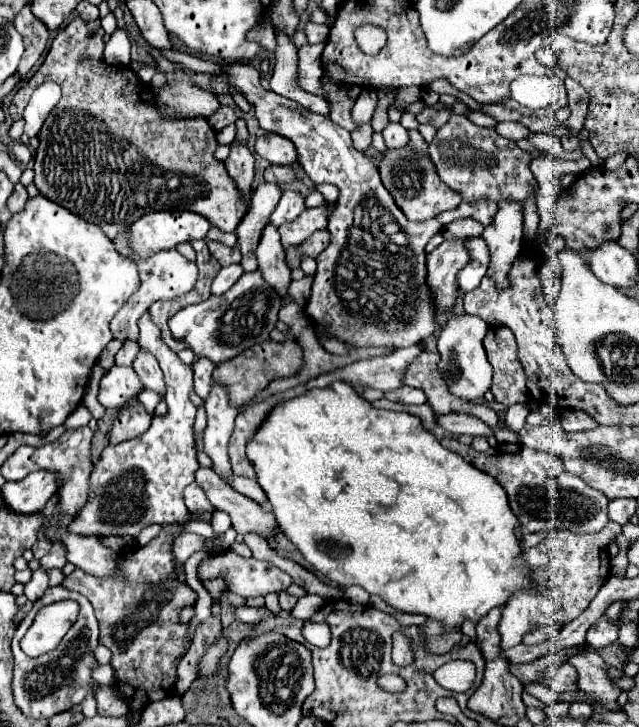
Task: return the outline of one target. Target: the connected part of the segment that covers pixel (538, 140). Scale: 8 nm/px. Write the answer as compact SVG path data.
M531 133L528 141L532 146L548 152L549 155L553 155L556 158L576 160L578 157L582 157L582 151L580 149L576 149L576 151L564 151L560 140L548 134Z

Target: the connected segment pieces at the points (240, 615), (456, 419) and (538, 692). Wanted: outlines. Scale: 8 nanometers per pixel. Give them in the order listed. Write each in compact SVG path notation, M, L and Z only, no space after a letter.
M242 606L235 607L234 616L236 619L244 623L258 623L266 617L273 616L273 614L268 611L266 606L263 606L259 609L255 607Z
M448 413L448 415L434 415L434 417L436 417L440 427L444 427L446 431L450 431L454 435L456 433L458 435L468 433L474 437L478 437L478 435L490 437L492 435L492 429L484 421L480 421L478 417L468 415L468 413Z
M530 685L530 689L524 689L524 691L534 695L534 697L538 697L544 705L554 705L554 703L560 701L558 695L550 687L546 687L546 685Z

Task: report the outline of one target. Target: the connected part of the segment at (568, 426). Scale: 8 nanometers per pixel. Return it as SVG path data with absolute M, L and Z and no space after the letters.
M566 409L560 413L560 423L566 431L582 431L582 429L592 429L592 427L598 427L596 421L588 415L588 413L582 413L582 411L572 411L572 409Z

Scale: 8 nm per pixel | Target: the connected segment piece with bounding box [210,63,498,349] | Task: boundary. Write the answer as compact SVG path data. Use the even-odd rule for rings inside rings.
M242 63L240 65L224 65L222 73L216 75L214 83L210 85L210 91L216 95L230 93L232 89L242 93L248 99L248 103L256 105L256 117L258 117L262 129L266 129L270 133L278 133L294 143L296 153L298 153L298 163L312 181L332 183L340 189L340 199L338 199L336 209L332 211L330 221L328 221L330 245L316 259L318 273L314 275L312 295L310 295L308 305L304 309L306 315L314 323L318 323L322 327L330 327L332 335L338 341L344 343L346 337L350 337L350 341L354 341L354 347L390 345L390 347L400 349L400 347L416 345L416 343L424 341L426 337L430 337L436 331L436 321L434 321L434 301L430 297L430 291L426 289L424 245L446 223L452 223L462 217L474 217L480 225L488 227L492 217L498 211L498 205L492 201L478 201L474 207L468 203L460 203L458 209L446 211L446 213L442 213L442 217L434 217L434 221L424 221L424 223L406 221L406 215L394 205L390 193L382 185L378 167L372 163L372 159L368 159L366 155L358 153L352 147L352 139L346 129L342 129L340 125L332 123L326 117L318 117L316 113L302 113L302 109L298 109L298 105L294 105L294 101L290 103L290 99L286 99L282 95L274 95L272 91L264 91L260 85L260 71L254 69L252 65L242 65ZM222 75L228 77L228 81L222 79ZM388 221L394 221L394 225L398 225L398 227L386 227ZM394 231L404 233L406 241L392 241L394 237L398 237L398 235L394 235Z

